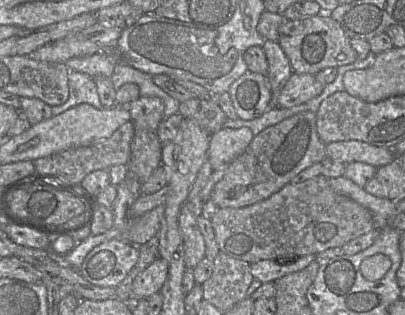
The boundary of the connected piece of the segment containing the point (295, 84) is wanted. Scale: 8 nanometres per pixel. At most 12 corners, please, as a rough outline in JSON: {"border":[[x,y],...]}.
{"border":[[293,72],[275,106],[291,108],[320,95],[312,74]]}

